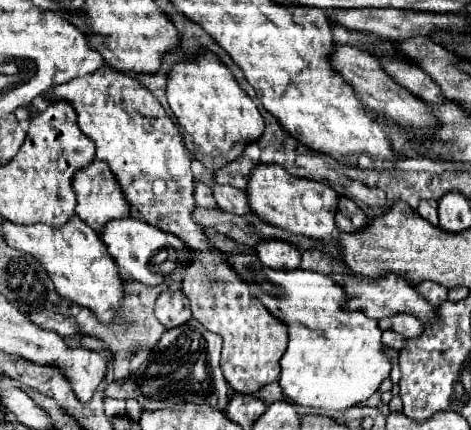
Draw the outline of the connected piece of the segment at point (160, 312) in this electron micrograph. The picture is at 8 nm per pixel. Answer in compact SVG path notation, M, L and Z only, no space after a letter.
M169 289L159 295L157 305L155 305L155 317L167 327L179 327L185 325L191 319L191 309L189 309L189 299L179 289Z

